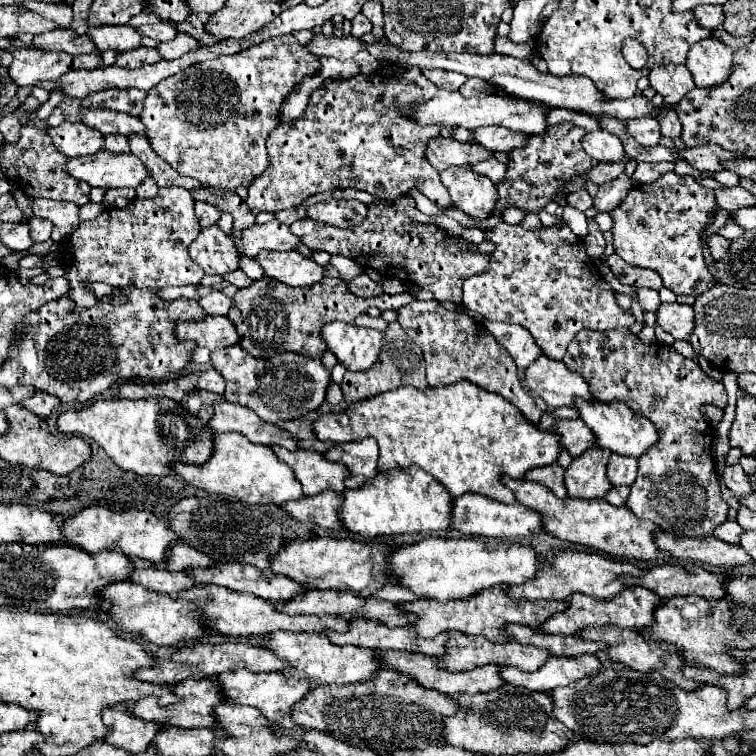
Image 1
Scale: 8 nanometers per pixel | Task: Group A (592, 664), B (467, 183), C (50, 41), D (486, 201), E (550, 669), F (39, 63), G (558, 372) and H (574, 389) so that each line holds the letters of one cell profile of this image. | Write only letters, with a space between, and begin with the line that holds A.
A E
B D
C
F
G H

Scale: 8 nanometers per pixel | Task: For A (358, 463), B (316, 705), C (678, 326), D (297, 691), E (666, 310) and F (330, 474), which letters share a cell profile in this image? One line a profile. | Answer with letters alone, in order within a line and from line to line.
A
B
C E
D
F

